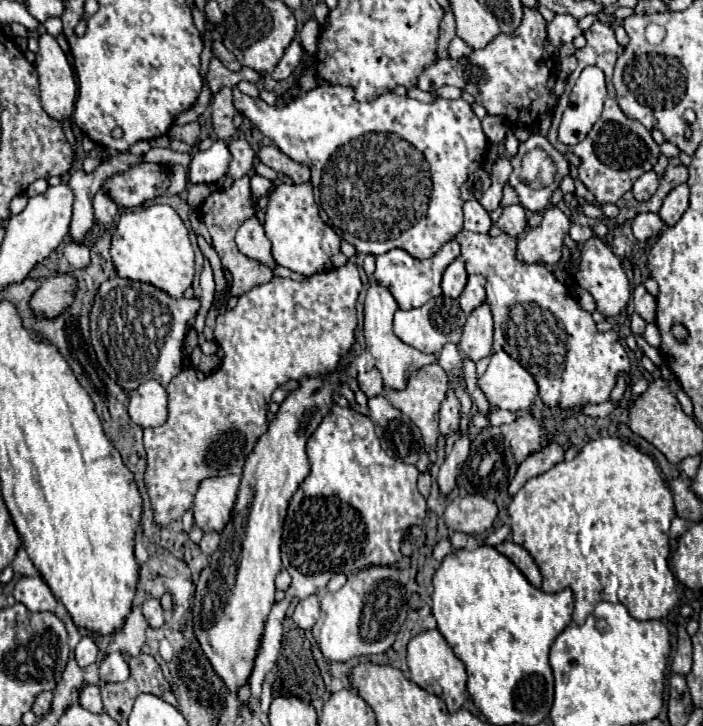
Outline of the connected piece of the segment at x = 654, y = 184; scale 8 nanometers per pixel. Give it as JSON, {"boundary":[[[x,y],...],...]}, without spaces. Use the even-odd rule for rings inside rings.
{"boundary":[[[646,172],[634,182],[632,194],[636,200],[644,202],[644,200],[650,200],[650,196],[656,192],[656,188],[658,188],[658,176],[654,172]]]}

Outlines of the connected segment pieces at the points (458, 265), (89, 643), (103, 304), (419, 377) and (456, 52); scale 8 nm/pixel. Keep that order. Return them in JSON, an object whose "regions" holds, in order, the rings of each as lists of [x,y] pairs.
{"regions":[[[[456,258],[444,272],[444,278],[442,278],[442,292],[444,296],[450,296],[450,298],[458,298],[466,286],[466,280],[468,280],[468,272],[464,268],[464,260],[462,258]]],[[[84,636],[78,642],[78,646],[74,648],[74,654],[76,654],[78,666],[86,668],[86,666],[90,666],[90,664],[96,662],[96,658],[98,658],[98,646],[96,646],[96,642],[90,636]]],[[[120,276],[108,278],[94,300],[92,312],[90,312],[90,330],[92,330],[92,346],[98,356],[100,366],[106,370],[106,374],[120,384],[120,388],[136,390],[140,384],[148,380],[158,380],[162,386],[168,386],[170,380],[182,370],[182,344],[186,332],[194,326],[196,314],[200,310],[200,300],[196,296],[192,298],[172,298],[160,288],[144,282],[132,282]]],[[[430,364],[430,366],[424,366],[420,368],[420,372],[410,378],[408,386],[400,392],[396,390],[386,390],[386,398],[392,402],[394,408],[398,408],[400,412],[404,412],[422,432],[422,438],[424,438],[424,444],[426,446],[436,446],[436,440],[438,440],[438,410],[440,410],[440,404],[446,396],[446,390],[448,390],[448,376],[446,372],[438,366],[438,364]]],[[[454,38],[448,46],[448,54],[450,54],[450,58],[464,58],[470,54],[470,48],[468,48],[468,44],[464,44],[464,40]]]]}

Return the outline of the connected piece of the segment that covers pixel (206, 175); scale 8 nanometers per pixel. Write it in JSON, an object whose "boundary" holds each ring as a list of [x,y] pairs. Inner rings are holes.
{"boundary":[[[216,140],[208,150],[196,150],[190,162],[188,178],[192,184],[212,184],[218,182],[228,172],[232,154],[228,152],[228,142]]]}

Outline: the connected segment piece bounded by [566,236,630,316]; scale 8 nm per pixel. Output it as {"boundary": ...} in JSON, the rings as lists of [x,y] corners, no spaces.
{"boundary":[[[592,236],[588,242],[580,244],[578,248],[582,252],[582,260],[580,260],[578,272],[572,272],[572,266],[570,264],[566,266],[566,270],[574,276],[574,280],[578,282],[578,286],[586,288],[594,296],[594,300],[598,304],[598,310],[604,316],[614,316],[620,310],[624,310],[624,306],[626,306],[626,302],[630,298],[630,282],[628,282],[628,276],[626,276],[626,272],[622,268],[620,258],[616,258],[612,254],[610,246],[604,240],[596,238],[596,236]]]}

